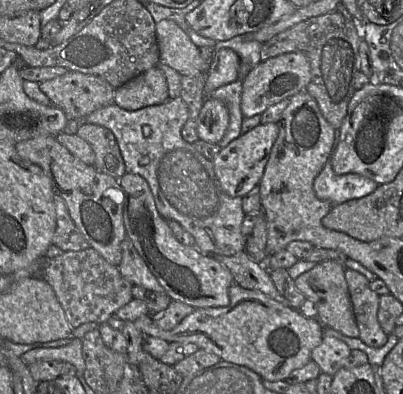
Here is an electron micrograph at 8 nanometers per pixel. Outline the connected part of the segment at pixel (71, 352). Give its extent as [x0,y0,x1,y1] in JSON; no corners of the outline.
[20,337,85,373]

